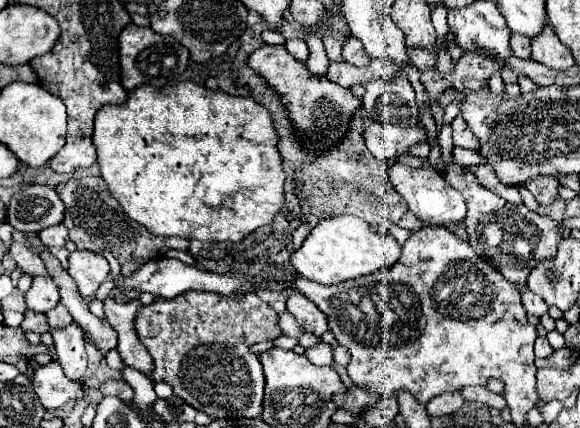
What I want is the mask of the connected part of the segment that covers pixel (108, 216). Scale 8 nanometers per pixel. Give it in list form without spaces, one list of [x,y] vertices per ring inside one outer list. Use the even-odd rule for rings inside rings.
[[[84,177],[84,179],[66,181],[66,183],[60,183],[56,187],[56,191],[58,191],[60,199],[66,205],[66,213],[64,213],[62,223],[70,231],[70,241],[74,241],[78,249],[88,249],[88,251],[94,251],[94,253],[110,251],[118,259],[124,277],[132,277],[134,271],[140,269],[146,261],[160,259],[162,257],[162,247],[182,251],[188,249],[189,241],[187,239],[156,237],[146,227],[132,221],[122,211],[120,203],[110,195],[108,185],[102,177]]]

